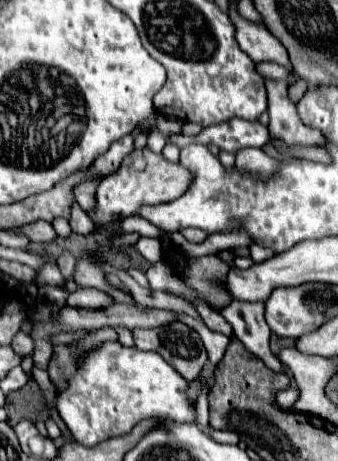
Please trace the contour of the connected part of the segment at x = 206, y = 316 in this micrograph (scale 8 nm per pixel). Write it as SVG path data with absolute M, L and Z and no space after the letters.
M194 303L194 307L196 307L198 313L202 315L202 319L204 319L204 323L206 323L208 329L212 329L212 331L220 331L220 333L224 333L226 337L232 335L232 327L230 327L230 323L228 323L222 315L218 315L214 309L210 309L208 305L202 305L202 303Z

